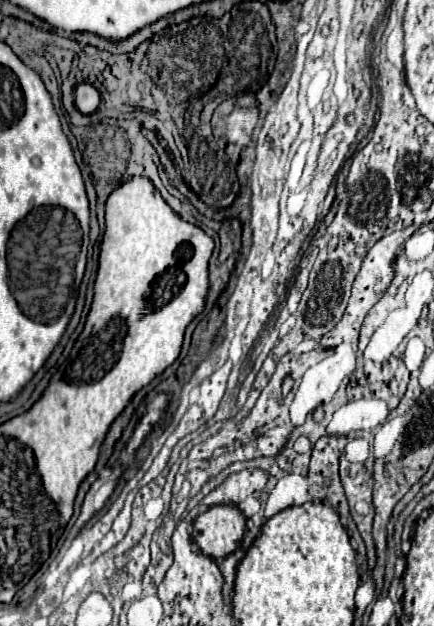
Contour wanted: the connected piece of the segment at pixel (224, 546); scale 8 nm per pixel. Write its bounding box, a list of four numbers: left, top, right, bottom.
[192,505,246,559]

